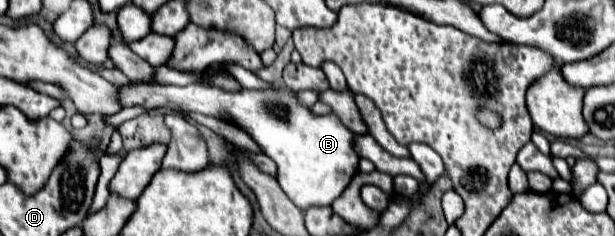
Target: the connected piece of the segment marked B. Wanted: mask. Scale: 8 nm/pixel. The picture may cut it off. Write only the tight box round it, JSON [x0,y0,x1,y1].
[117,83,359,209]

